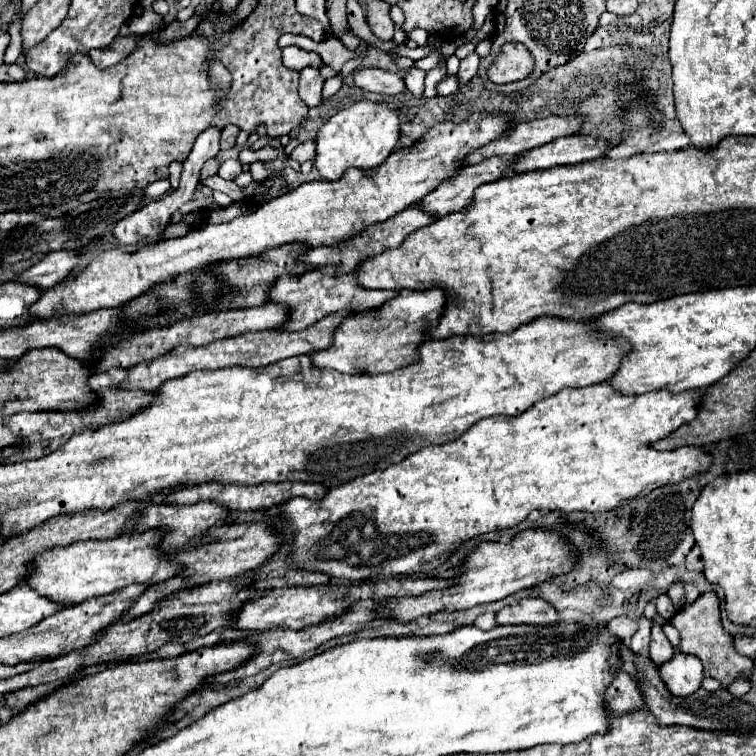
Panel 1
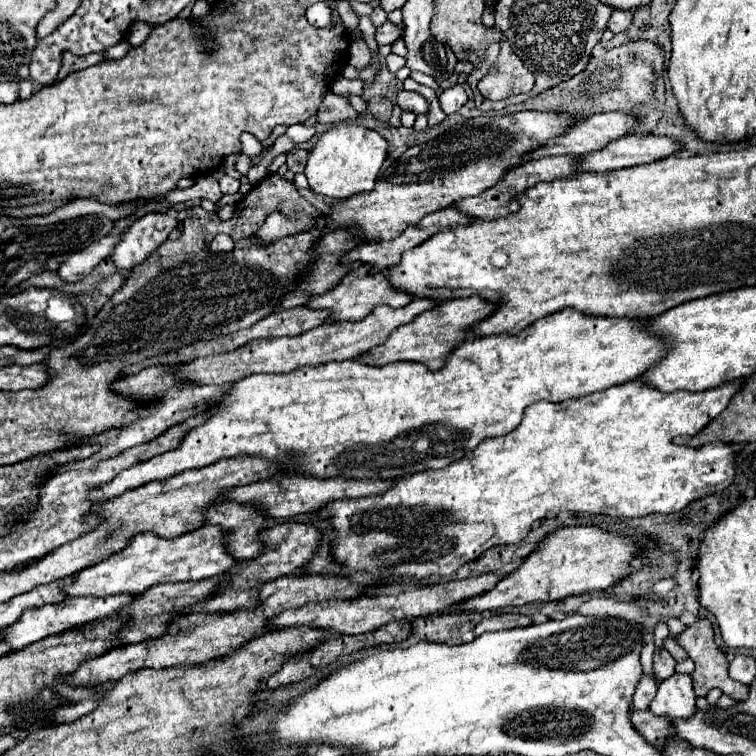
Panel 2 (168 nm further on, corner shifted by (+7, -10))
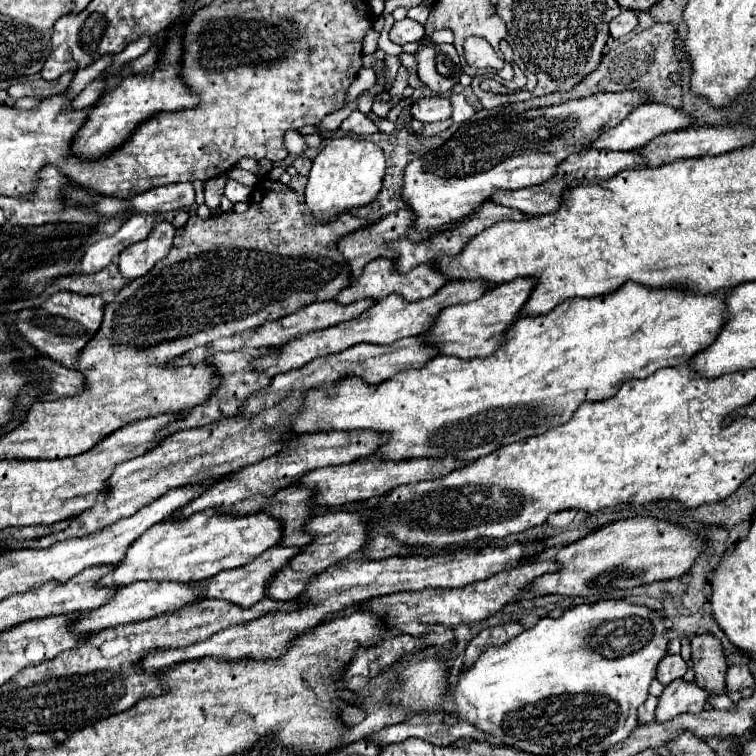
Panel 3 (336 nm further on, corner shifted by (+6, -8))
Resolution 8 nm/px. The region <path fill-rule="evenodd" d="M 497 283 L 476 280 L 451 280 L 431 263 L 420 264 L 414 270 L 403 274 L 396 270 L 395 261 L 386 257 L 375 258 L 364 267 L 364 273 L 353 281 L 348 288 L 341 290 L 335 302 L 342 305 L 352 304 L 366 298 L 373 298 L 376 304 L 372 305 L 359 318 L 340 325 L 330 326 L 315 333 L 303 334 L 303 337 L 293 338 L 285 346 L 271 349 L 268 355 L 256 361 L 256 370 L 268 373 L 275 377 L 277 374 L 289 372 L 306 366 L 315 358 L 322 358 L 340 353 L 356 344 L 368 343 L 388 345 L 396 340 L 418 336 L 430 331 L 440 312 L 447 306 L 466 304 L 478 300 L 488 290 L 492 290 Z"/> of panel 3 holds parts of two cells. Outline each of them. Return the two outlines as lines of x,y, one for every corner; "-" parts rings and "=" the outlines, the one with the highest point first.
386,257
375,258
364,267
364,273
353,281
348,288
341,290
340,294
335,298
335,302
342,305
352,304
366,298
373,298
377,301
383,300
391,294
401,294
407,302
417,302
423,298
429,298
436,294
438,290
450,281
448,276
444,276
442,272
435,268
431,263
420,264
414,270
403,274
396,270
395,261
=
451,280
445,284
436,294
423,298
417,302
407,302
401,294
395,293
386,296
383,300
376,301
369,310
366,310
359,318
354,318
349,322
342,322
340,325
330,326
325,330
315,331
315,333
303,334
303,337
293,338
285,346
271,349
268,355
262,356
256,361
256,370
268,373
268,376
275,377
277,374
289,372
306,366
315,358
322,358
332,354
340,353
356,344
368,343
388,345
396,340
418,336
430,331
440,312
447,306
455,304
466,304
478,300
488,290
492,290
497,283
476,280

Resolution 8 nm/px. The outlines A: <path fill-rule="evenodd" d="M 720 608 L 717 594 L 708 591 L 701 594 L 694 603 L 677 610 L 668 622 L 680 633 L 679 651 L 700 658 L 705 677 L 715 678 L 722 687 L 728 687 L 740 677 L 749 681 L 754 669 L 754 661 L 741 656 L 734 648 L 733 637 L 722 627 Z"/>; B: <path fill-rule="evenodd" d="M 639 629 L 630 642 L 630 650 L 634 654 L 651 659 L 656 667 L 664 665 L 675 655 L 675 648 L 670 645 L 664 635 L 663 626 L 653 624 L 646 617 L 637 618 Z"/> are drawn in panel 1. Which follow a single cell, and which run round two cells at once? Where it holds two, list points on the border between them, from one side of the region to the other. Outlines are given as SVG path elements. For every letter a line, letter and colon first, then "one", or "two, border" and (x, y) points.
A: one
B: two, border (653, 624), (650, 629), (648, 648), (650, 658)

